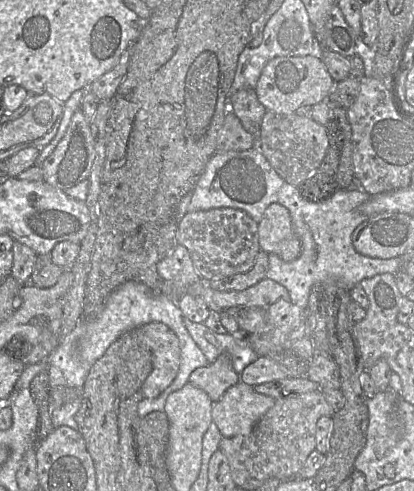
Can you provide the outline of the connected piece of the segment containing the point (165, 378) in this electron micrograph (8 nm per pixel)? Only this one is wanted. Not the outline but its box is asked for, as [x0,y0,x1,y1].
[138,322,181,399]

